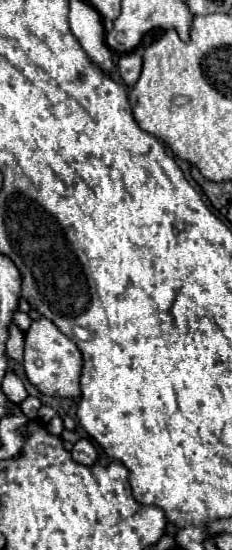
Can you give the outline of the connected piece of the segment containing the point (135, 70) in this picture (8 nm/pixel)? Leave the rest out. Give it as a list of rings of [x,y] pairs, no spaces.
[[[131,51],[131,53],[125,53],[119,57],[119,73],[125,81],[127,87],[133,87],[141,75],[141,65],[143,65],[143,59],[139,55],[139,51]]]

